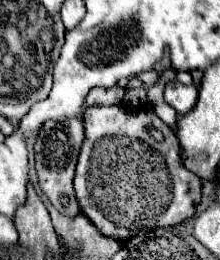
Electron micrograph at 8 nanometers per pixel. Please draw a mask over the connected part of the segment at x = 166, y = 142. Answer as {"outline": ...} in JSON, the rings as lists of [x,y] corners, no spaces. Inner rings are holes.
{"outline":[[[123,103],[109,107],[107,105],[87,107],[83,123],[85,123],[85,141],[75,169],[75,193],[81,211],[93,221],[93,225],[105,237],[125,241],[141,229],[179,225],[195,215],[195,207],[201,201],[201,177],[185,169],[183,151],[175,131],[155,115],[151,105],[139,105],[135,109],[129,109]],[[147,125],[155,125],[155,129],[163,133],[163,141],[155,141],[147,133]]]}

